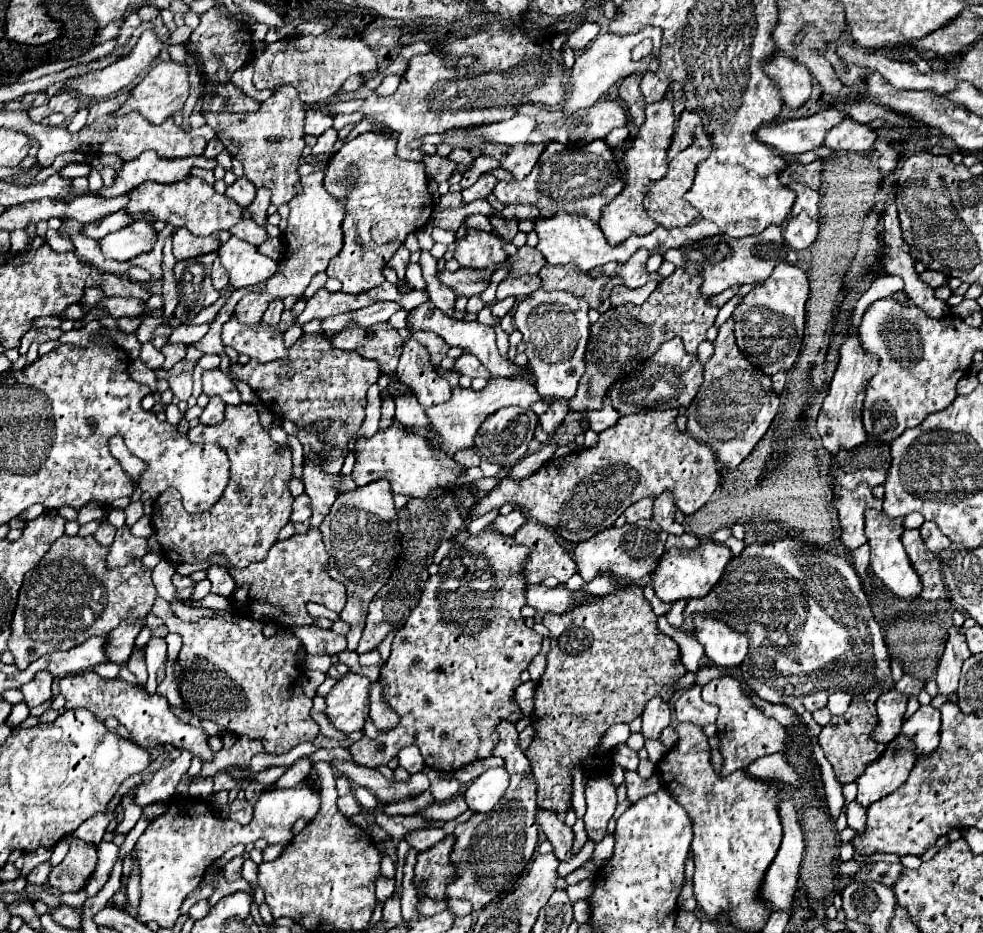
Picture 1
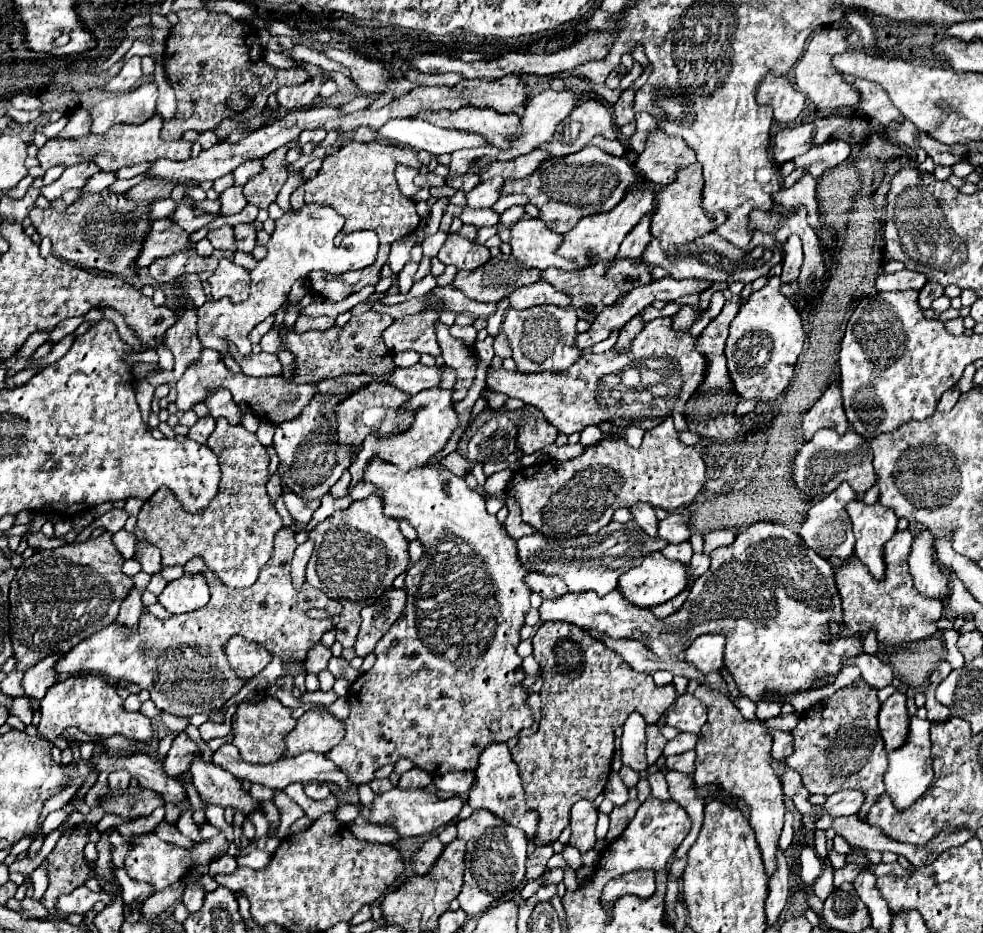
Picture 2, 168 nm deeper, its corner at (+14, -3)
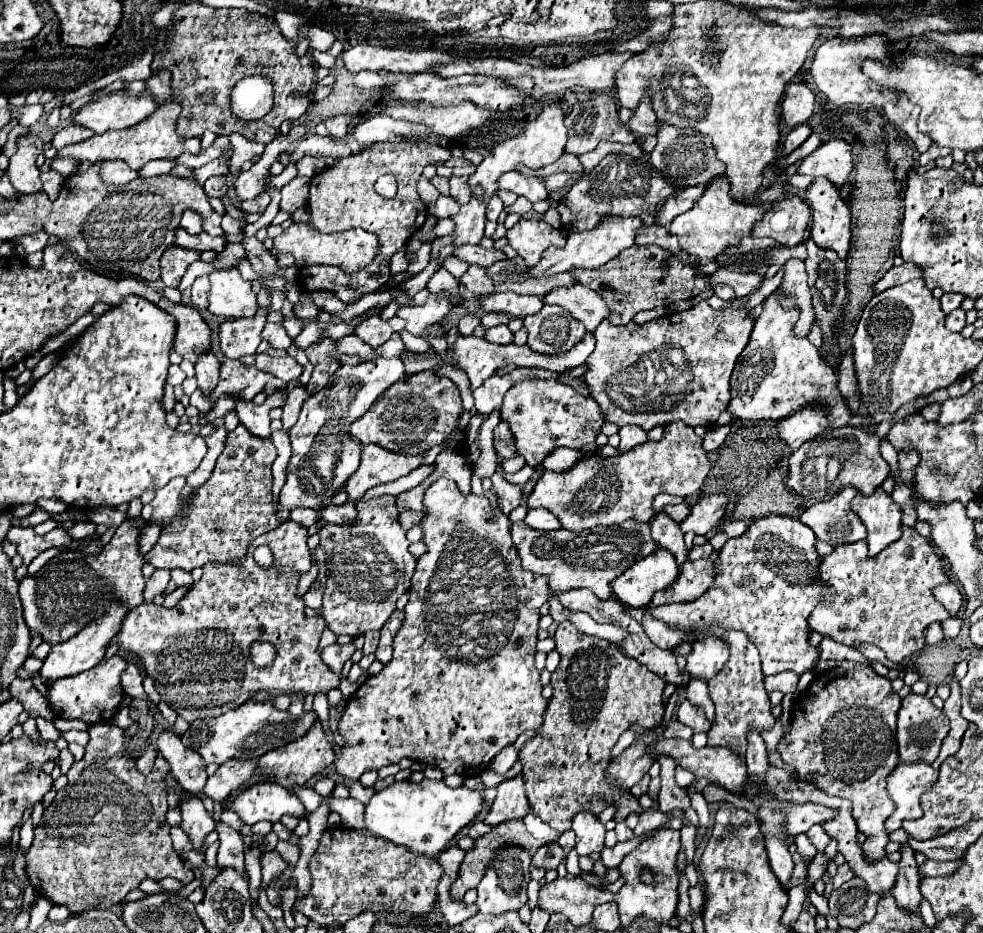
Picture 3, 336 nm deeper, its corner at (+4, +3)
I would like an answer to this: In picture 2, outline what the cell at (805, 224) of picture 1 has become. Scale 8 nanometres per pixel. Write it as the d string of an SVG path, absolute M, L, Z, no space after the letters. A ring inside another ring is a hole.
M792 234L784 244L782 244L782 252L784 252L784 270L780 274L780 280L784 284L792 282L798 278L798 272L800 272L800 266L802 266L802 240Z

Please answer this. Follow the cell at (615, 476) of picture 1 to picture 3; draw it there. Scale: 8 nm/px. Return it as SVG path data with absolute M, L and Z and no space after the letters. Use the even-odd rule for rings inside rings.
M672 422L664 428L664 438L660 442L644 442L640 446L634 446L632 450L614 456L614 458L602 458L600 454L584 456L570 472L556 474L556 472L544 472L538 480L534 492L528 498L530 508L546 508L556 518L560 518L562 526L572 532L592 530L600 524L614 526L630 518L652 518L652 502L656 494L672 494L672 496L690 496L698 492L704 478L710 472L710 464L706 458L706 452L702 448L702 438L696 436L694 428L684 426L684 422Z

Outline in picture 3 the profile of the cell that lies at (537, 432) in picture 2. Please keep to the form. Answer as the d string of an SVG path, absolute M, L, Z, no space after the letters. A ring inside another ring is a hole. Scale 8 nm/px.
M526 380L514 384L502 404L502 422L508 422L516 440L518 454L528 466L536 468L556 448L574 448L584 454L596 452L596 436L600 434L606 418L592 398L580 396L570 386L558 380Z

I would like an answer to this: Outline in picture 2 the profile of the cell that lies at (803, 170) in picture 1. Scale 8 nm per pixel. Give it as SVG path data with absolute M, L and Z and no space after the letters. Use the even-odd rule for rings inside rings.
M804 174L794 186L780 188L772 194L774 208L780 212L790 212L798 206L806 206L808 210L808 224L820 232L822 224L818 220L818 202L816 202L816 180L810 174Z

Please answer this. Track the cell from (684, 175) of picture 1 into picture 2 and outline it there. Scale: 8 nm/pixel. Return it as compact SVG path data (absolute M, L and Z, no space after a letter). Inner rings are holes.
M698 162L680 168L676 172L676 180L656 192L656 206L652 212L650 232L654 238L660 240L664 250L674 244L692 242L692 240L712 232L718 224L722 224L726 220L726 213L717 213L712 218L708 218L702 210L700 194L702 194L702 164L698 164Z

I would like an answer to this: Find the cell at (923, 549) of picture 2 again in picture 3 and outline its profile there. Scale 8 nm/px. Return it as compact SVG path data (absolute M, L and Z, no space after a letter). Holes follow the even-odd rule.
M954 582L938 586L936 588L936 600L950 612L950 618L958 618L958 610L962 606L962 594Z

